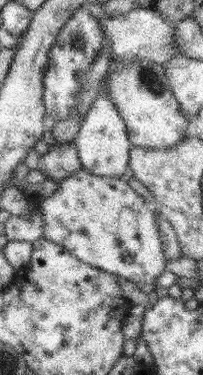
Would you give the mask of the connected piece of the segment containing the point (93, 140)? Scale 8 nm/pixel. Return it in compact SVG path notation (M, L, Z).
M107 73L99 84L98 96L83 116L80 130L78 130L78 135L74 138L73 143L82 168L90 170L90 173L98 174L98 176L123 179L129 173L129 151L133 143L128 139L128 130L124 119L116 110L116 104L108 94L110 75L111 73Z

